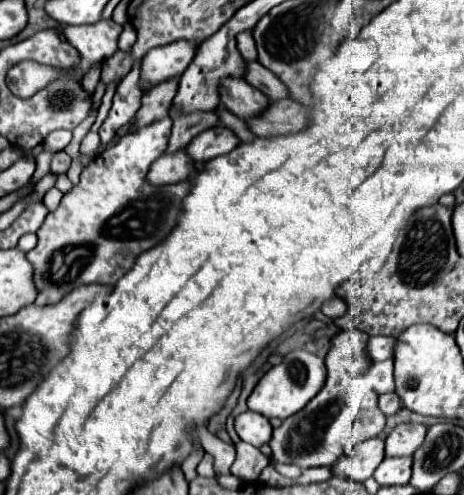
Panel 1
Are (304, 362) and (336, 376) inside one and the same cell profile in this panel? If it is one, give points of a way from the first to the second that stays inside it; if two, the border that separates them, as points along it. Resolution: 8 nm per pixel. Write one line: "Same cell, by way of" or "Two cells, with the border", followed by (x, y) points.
Two cells, with the border (283, 420), (290, 418), (293, 414), (297, 414), (323, 389), (326, 382), (326, 366), (323, 358)

